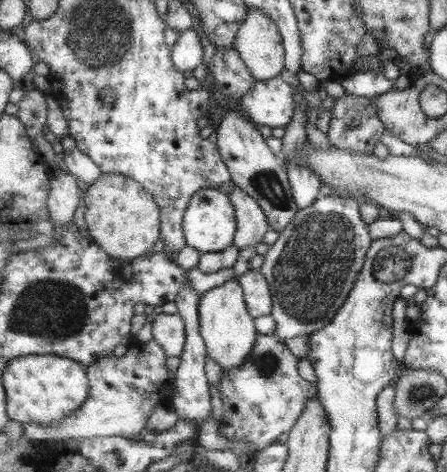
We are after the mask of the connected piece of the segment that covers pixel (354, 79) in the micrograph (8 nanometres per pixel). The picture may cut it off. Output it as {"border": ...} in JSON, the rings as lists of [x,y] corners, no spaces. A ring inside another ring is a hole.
{"border":[[[375,72],[351,74],[343,78],[340,85],[345,93],[368,97],[369,99],[379,94],[395,91],[397,88],[395,79],[386,78],[386,76]]]}

